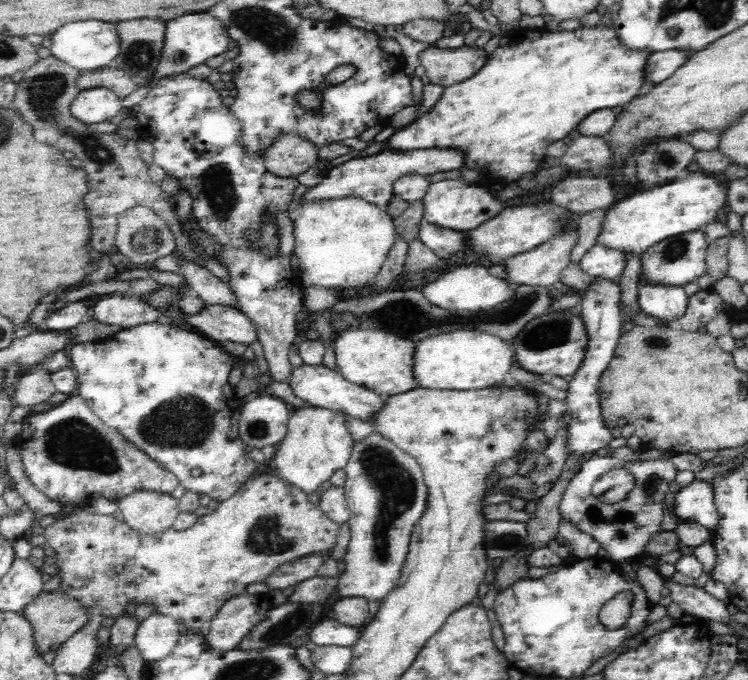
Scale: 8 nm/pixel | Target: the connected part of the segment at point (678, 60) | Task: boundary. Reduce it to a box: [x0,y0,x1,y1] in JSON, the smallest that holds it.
[646,50,691,84]

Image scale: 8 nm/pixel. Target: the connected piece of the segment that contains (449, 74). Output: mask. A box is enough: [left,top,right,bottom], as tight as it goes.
[419,45,489,88]

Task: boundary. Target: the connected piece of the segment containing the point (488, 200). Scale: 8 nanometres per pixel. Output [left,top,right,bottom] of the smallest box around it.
[423,178,504,232]

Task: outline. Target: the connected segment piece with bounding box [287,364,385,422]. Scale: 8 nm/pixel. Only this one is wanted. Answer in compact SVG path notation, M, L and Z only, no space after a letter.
M325 365L294 366L290 370L287 382L298 398L305 400L306 404L318 408L328 408L334 412L345 412L347 416L370 421L376 412L383 406L384 399L378 393L362 387L359 384L348 382L336 369L330 369Z

